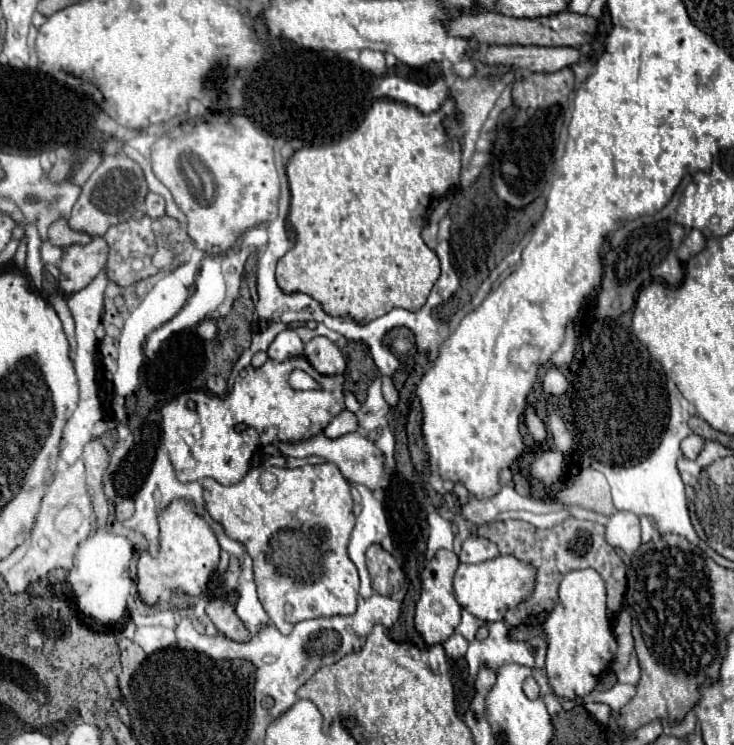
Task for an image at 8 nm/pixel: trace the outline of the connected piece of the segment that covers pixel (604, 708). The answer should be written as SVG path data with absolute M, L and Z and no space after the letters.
M586 701L584 707L586 707L586 711L592 713L592 715L602 723L602 725L608 723L608 717L610 717L610 707L608 707L608 705L598 703L598 701Z

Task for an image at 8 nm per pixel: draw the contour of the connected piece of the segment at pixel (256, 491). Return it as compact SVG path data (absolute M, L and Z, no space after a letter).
M322 463L322 465L316 465L316 467L314 467L314 465L304 465L304 467L298 467L298 469L278 469L278 467L274 467L274 475L276 475L276 479L278 479L278 485L276 485L276 489L270 491L270 493L260 487L260 481L258 481L260 473L262 473L262 467L254 467L254 469L248 471L248 475L246 475L240 483L228 485L228 487L226 487L226 485L220 485L220 483L214 481L214 479L204 479L204 481L202 481L202 487L204 487L206 511L210 513L210 517L224 527L224 531L226 531L226 535L228 535L230 539L240 541L240 543L246 547L248 555L252 557L252 561L254 561L254 581L256 581L256 587L258 587L258 599L260 599L264 611L268 613L270 621L286 635L286 633L292 631L294 623L304 621L304 619L326 617L326 615L350 615L350 613L354 613L356 599L358 599L360 579L358 579L358 571L356 571L356 567L354 567L354 563L350 561L348 551L346 551L348 541L350 541L350 531L354 529L354 503L352 503L352 497L350 497L350 485L348 485L348 481L344 479L344 475L340 473L340 469L338 469L334 463Z

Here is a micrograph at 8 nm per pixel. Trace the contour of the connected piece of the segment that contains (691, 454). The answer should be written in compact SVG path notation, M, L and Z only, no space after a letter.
M692 435L692 437L688 437L688 439L682 443L682 453L684 453L688 459L694 459L694 457L698 455L698 449L702 447L702 443L704 443L702 439L698 441L696 435Z

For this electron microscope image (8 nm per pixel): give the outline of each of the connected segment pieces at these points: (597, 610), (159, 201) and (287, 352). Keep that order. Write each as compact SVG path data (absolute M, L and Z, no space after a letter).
M594 569L570 571L560 583L560 601L544 623L548 637L546 673L550 687L572 699L576 695L590 695L602 671L608 669L614 653L616 639L606 613L606 589L602 577Z
M148 193L148 197L146 197L146 213L148 213L148 217L152 217L152 219L162 217L166 213L164 209L166 209L164 197L156 195L156 193Z
M284 329L282 333L278 333L268 347L268 357L278 361L294 357L294 355L302 355L302 353L304 353L304 343L294 333L294 329Z

